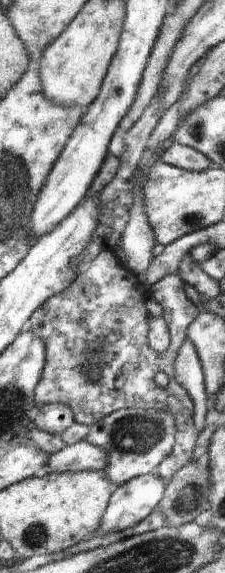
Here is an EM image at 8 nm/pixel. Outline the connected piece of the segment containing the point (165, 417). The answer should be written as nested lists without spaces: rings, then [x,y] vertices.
[[[126,408],[112,412],[89,427],[85,442],[106,452],[108,479],[116,487],[141,475],[155,473],[155,469],[172,452],[176,436],[176,420],[172,412],[154,408]]]

